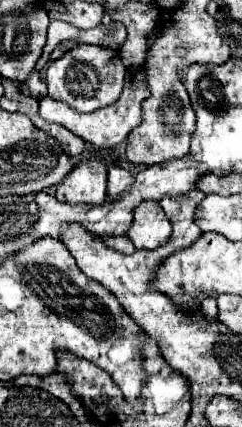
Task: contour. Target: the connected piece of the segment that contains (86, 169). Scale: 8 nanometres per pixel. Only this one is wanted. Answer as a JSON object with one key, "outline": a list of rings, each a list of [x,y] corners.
{"outline":[[[82,161],[58,185],[58,193],[70,205],[102,205],[106,201],[106,175],[108,169],[100,161]]]}

